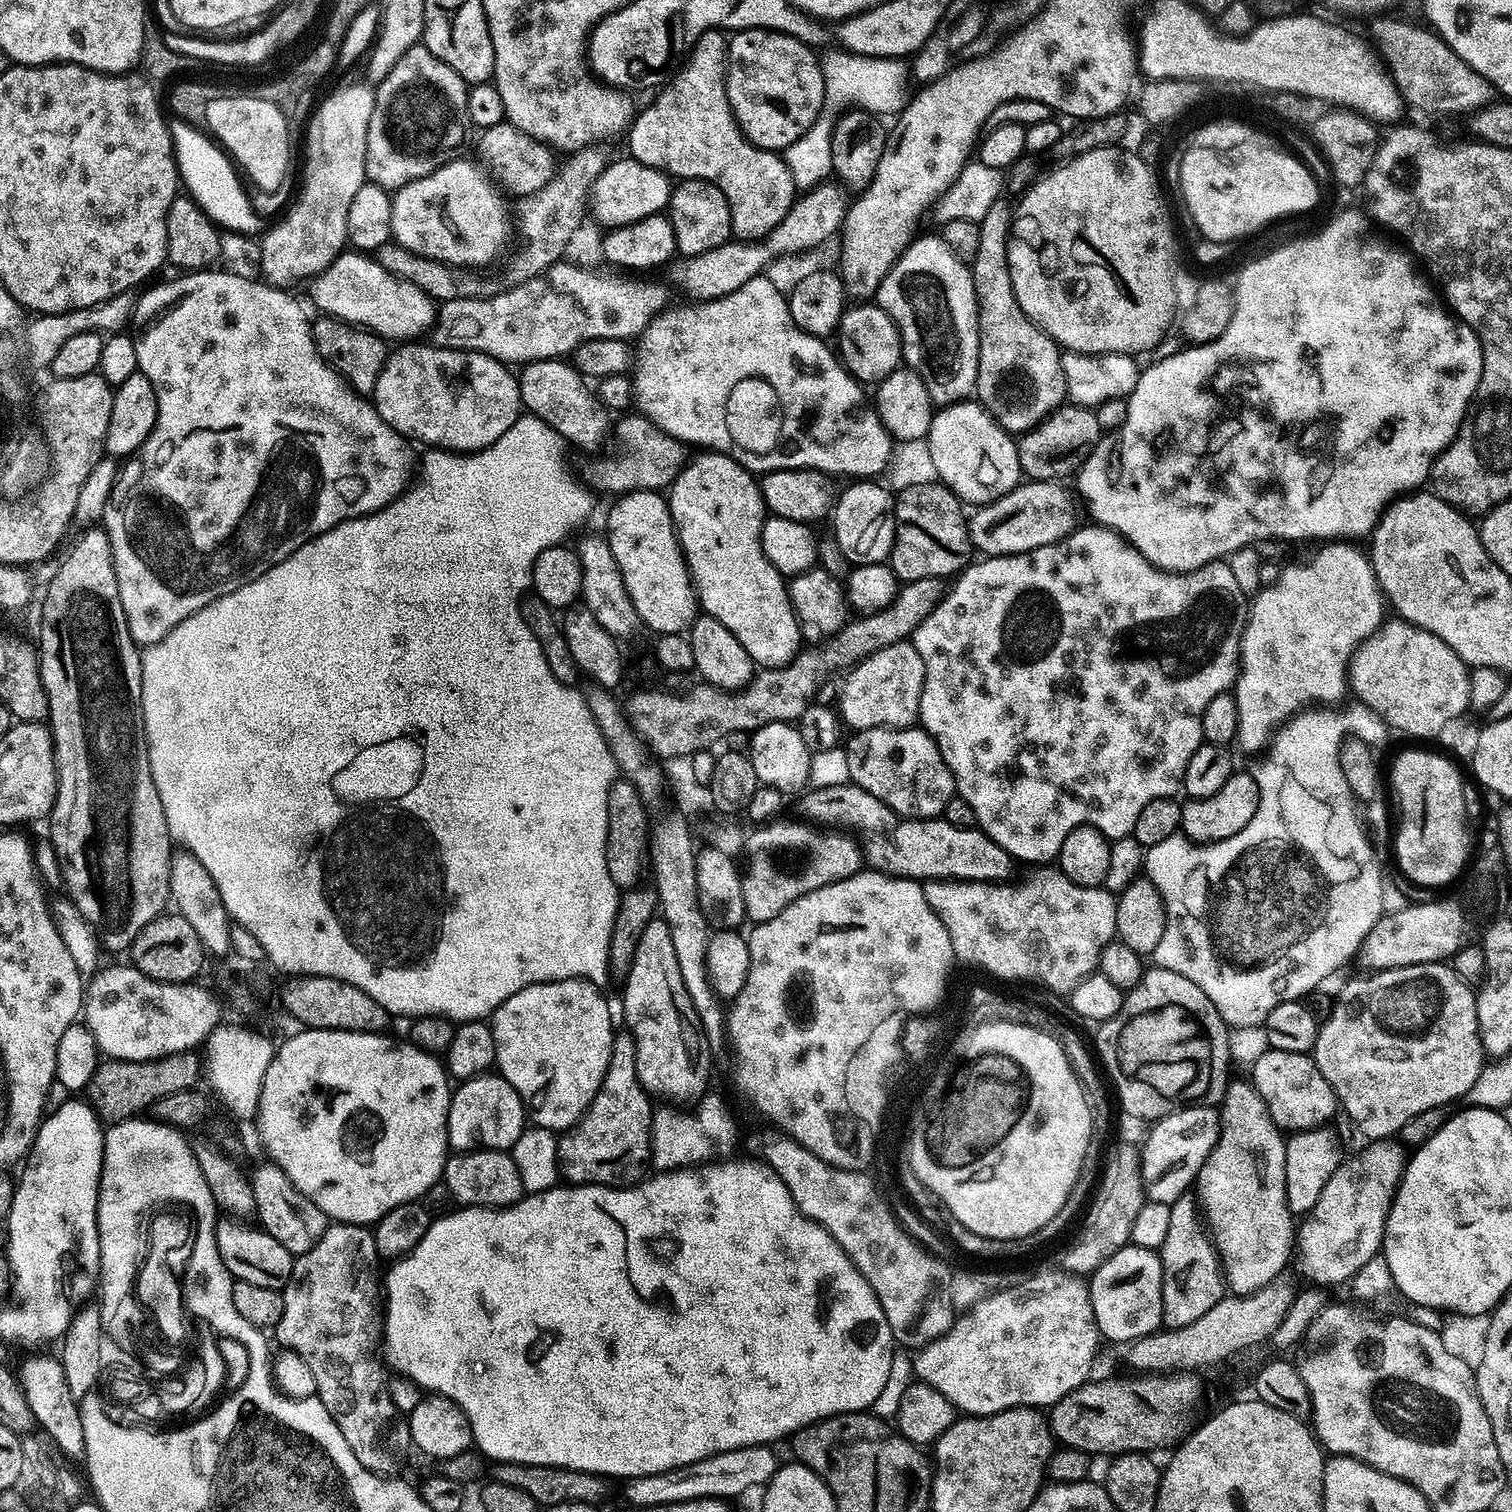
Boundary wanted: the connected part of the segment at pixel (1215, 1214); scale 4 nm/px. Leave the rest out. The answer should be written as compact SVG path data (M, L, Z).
M1248 1082L1229 1083L1218 1115L1220 1137L1214 1150L1210 1150L1210 1158L1206 1158L1202 1170L1196 1176L1194 1188L1200 1191L1198 1208L1212 1246L1216 1249L1227 1291L1237 1296L1248 1296L1281 1275L1287 1269L1284 1267L1292 1252L1294 1256L1298 1228L1294 1223L1294 1214L1288 1209L1286 1194L1286 1136L1277 1128L1274 1118L1270 1118L1266 1102L1262 1102Z

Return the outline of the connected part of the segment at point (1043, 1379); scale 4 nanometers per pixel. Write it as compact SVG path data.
M1069 1271L1062 1273L1039 1273L1037 1277L1030 1278L1022 1286L1014 1286L1012 1289L1004 1291L993 1291L992 1295L985 1297L978 1302L973 1308L957 1315L952 1322L952 1328L932 1343L925 1345L915 1353L915 1379L917 1381L934 1386L938 1394L942 1394L956 1409L957 1413L967 1414L970 1416L993 1416L1002 1410L1011 1408L1034 1408L1037 1410L1047 1409L1049 1406L1057 1404L1063 1397L1068 1396L1076 1388L1080 1388L1088 1380L1090 1374L1090 1364L1094 1360L1097 1349L1101 1347L1102 1337L1100 1331L1096 1328L1096 1319L1092 1309L1092 1299L1088 1293L1088 1284L1085 1283L1079 1275Z

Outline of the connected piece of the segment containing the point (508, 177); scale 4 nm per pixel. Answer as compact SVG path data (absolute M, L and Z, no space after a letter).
M505 122L483 129L479 136L480 145L476 148L477 154L480 155L479 163L482 165L483 171L509 197L511 197L510 195L512 198L533 196L546 182L550 182L550 178L556 173L558 160L555 160L557 157L553 151L547 145L530 138L530 134L522 134L522 130L518 130L518 126Z

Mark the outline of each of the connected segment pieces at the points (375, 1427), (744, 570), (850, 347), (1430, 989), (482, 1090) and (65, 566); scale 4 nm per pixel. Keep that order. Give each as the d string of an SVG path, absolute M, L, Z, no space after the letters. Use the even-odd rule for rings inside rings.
M339 1222L329 1223L328 1229L322 1234L322 1238L318 1238L311 1250L306 1254L295 1257L293 1262L293 1273L290 1274L289 1282L282 1289L284 1294L284 1305L282 1306L282 1318L276 1323L274 1335L280 1343L281 1349L294 1351L301 1356L302 1361L310 1366L311 1373L314 1374L314 1380L317 1383L316 1395L322 1402L322 1406L326 1406L326 1410L330 1410L330 1418L334 1418L334 1422L338 1426L338 1430L342 1430L342 1438L346 1438L346 1443L350 1445L350 1450L354 1450L354 1458L358 1458L358 1462L362 1462L362 1466L371 1472L378 1472L382 1476L391 1477L404 1463L408 1460L408 1451L413 1451L412 1435L408 1429L407 1419L398 1418L398 1413L394 1402L388 1396L386 1387L386 1375L384 1376L385 1361L376 1351L382 1348L382 1280L376 1277L376 1264L378 1265L378 1257L376 1255L376 1247L374 1246L374 1238L372 1237L373 1229L363 1224L342 1224Z
M711 450L705 451L700 455L704 456L693 455L689 459L688 465L681 470L678 478L666 492L668 509L672 515L672 525L676 527L676 537L680 540L680 548L684 552L684 560L688 564L688 572L692 575L692 587L696 589L699 607L707 615L718 618L718 622L722 622L722 626L726 626L726 630L730 630L730 634L734 634L734 638L738 638L738 642L742 642L742 646L746 646L746 654L750 654L753 665L759 666L761 669L781 668L790 663L795 658L797 652L801 651L802 637L800 634L800 624L796 620L796 612L792 608L792 603L788 597L788 585L785 577L781 576L777 568L770 562L770 558L766 558L766 554L762 550L762 526L766 519L764 495L760 492L757 477L740 465L734 458Z
M860 302L852 307L849 307L840 318L838 359L847 368L848 375L859 380L861 385L875 386L896 368L901 367L900 335L890 314L883 312L879 304Z
M1447 963L1439 964L1415 964L1414 966L1402 966L1401 968L1386 968L1383 972L1372 972L1352 980L1332 1005L1332 1013L1328 1020L1319 1025L1316 1033L1316 1047L1314 1059L1318 1070L1322 1070L1322 1078L1330 1082L1336 1099L1342 1112L1356 1123L1356 1128L1362 1135L1368 1136L1369 1141L1386 1140L1395 1137L1406 1126L1410 1118L1422 1114L1422 1110L1442 1108L1451 1105L1451 1100L1467 1097L1470 1086L1478 1082L1480 1071L1486 1066L1486 1053L1484 1043L1480 1040L1480 1026L1478 1024L1478 1010L1476 1009L1476 992L1473 985L1456 975L1456 971Z
M499 1074L473 1076L471 1080L463 1081L459 1087L457 1092L455 1089L451 1093L448 1102L449 1149L453 1153L475 1152L477 1148L489 1148L495 1152L511 1150L526 1127L526 1109L518 1090L514 1090L514 1086L510 1086L510 1082L506 1082L506 1078Z
M92 526L84 533L69 552L68 557L53 576L44 592L44 605L40 608L40 677L48 699L47 725L52 733L52 747L56 750L56 790L47 817L48 832L52 835L52 848L56 851L56 864L60 867L60 876L64 879L67 899L78 910L78 914L91 925L97 933L108 932L102 944L112 952L120 952L131 945L132 939L139 934L152 919L169 907L170 897L170 862L174 855L174 837L166 822L166 810L162 810L162 798L158 798L158 786L154 786L154 774L150 774L148 743L144 737L144 715L142 714L142 666L141 649L136 639L126 626L126 614L122 610L122 598L118 598L118 578L114 574L114 562L110 542L103 527Z

